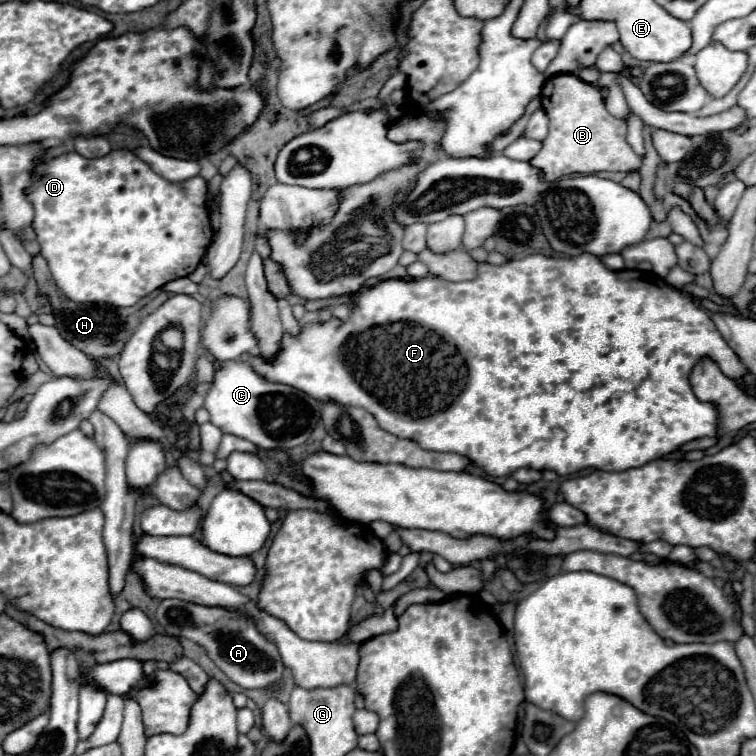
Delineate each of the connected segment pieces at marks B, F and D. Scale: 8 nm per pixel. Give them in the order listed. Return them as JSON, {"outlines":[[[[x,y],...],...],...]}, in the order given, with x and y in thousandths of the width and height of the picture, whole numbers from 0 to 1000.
{"outlines":[[[[731,99],[716,118],[716,139],[726,152],[726,179],[716,200],[700,213],[718,229],[721,239],[737,239],[745,231],[779,231],[792,226],[843,226],[851,208],[829,189],[829,163],[813,157],[800,144],[792,118],[769,107],[763,99]]],[[[697,337],[687,345],[671,345],[665,351],[634,348],[634,364],[626,372],[594,374],[583,366],[562,366],[552,372],[512,369],[504,372],[475,390],[467,403],[464,419],[459,427],[435,422],[430,430],[414,427],[396,446],[377,443],[374,462],[369,464],[361,480],[351,480],[343,470],[332,475],[337,491],[345,491],[351,501],[364,507],[377,507],[414,522],[414,528],[430,533],[443,530],[451,536],[470,536],[488,544],[501,565],[522,578],[546,581],[560,594],[583,597],[583,599],[607,599],[618,604],[626,615],[636,618],[647,631],[668,631],[684,623],[687,618],[700,618],[710,623],[734,623],[737,628],[755,628],[774,618],[795,623],[829,623],[851,618],[858,610],[874,607],[896,597],[903,586],[925,578],[946,578],[948,573],[948,544],[940,533],[927,533],[914,517],[911,493],[925,472],[940,472],[951,480],[954,491],[975,501],[985,493],[983,480],[975,475],[972,464],[964,462],[954,440],[938,417],[925,409],[911,393],[898,382],[882,377],[866,361],[853,358],[808,358],[787,337],[766,340],[721,340],[721,337]]],[[[97,200],[97,202],[86,202],[86,205],[78,205],[78,208],[62,210],[54,218],[46,218],[44,239],[36,247],[33,261],[46,276],[44,306],[49,311],[49,321],[54,324],[54,337],[62,343],[62,351],[67,356],[67,364],[70,364],[73,374],[99,401],[144,401],[144,403],[152,403],[152,406],[176,406],[189,393],[197,393],[202,385],[213,382],[218,374],[239,369],[239,366],[250,366],[258,358],[258,353],[263,351],[266,340],[271,337],[271,332],[274,332],[274,327],[282,316],[282,303],[276,300],[279,298],[276,295],[276,279],[271,274],[274,269],[271,269],[271,255],[269,255],[269,234],[250,237],[242,245],[224,242],[224,239],[213,237],[213,231],[208,231],[192,213],[187,213],[173,200],[147,200],[144,205],[139,205],[134,210],[112,210],[112,208],[107,208]]]]}

